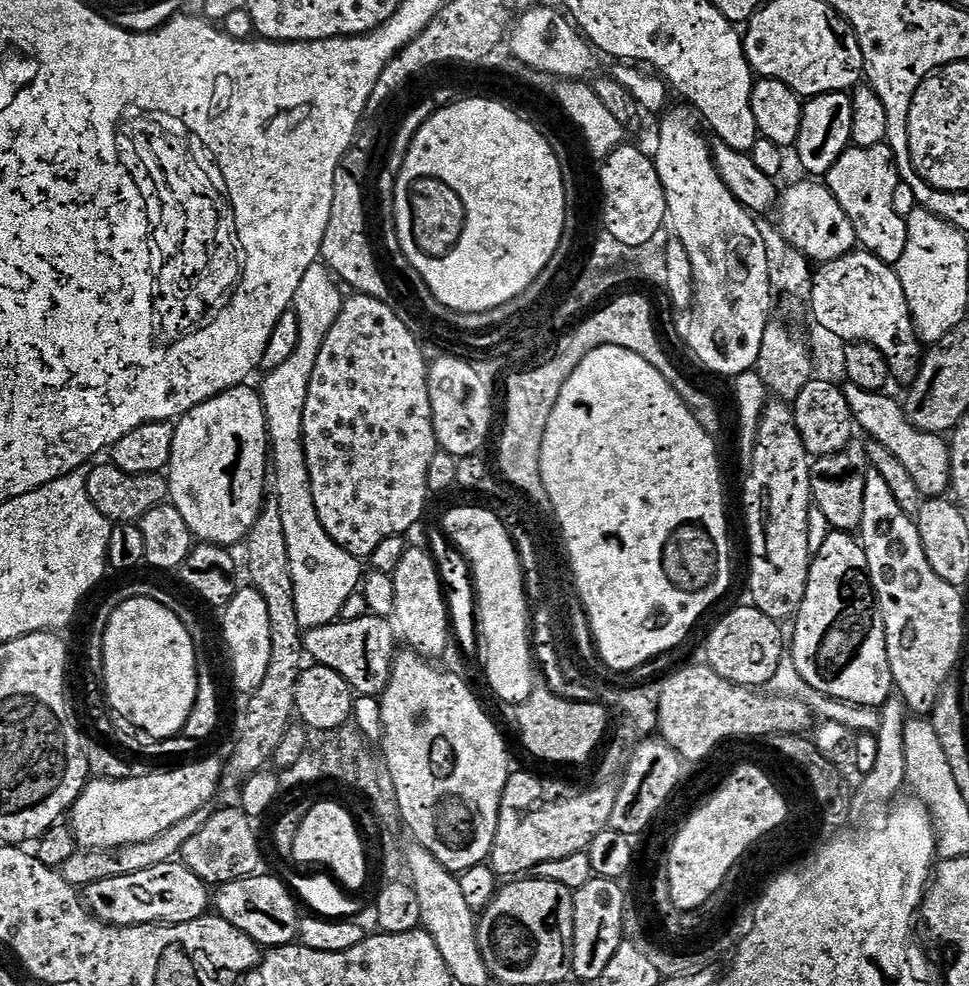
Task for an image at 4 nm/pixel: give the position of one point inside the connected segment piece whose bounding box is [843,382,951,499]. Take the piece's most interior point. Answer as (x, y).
(925, 456)

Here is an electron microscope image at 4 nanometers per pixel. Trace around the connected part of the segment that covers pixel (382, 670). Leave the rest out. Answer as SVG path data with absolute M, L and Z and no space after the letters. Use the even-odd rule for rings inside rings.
M365 614L357 620L344 620L323 624L304 632L304 650L321 668L334 670L357 693L379 697L388 687L392 676L392 665L398 653L397 633L387 619Z

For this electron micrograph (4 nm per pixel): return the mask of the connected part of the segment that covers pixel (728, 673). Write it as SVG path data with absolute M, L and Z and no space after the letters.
M755 606L748 608L736 608L733 612L728 612L712 628L712 633L708 636L708 641L704 644L706 663L709 668L726 678L732 684L741 684L744 688L753 690L759 689L759 684L771 685L781 671L780 663L784 660L784 636L780 633L781 625L775 620L771 620L762 610Z

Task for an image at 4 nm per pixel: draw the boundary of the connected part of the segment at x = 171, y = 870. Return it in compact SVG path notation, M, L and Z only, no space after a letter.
M180 862L94 882L83 889L82 896L95 919L118 928L135 924L185 924L205 915L210 908L210 892L204 881Z

